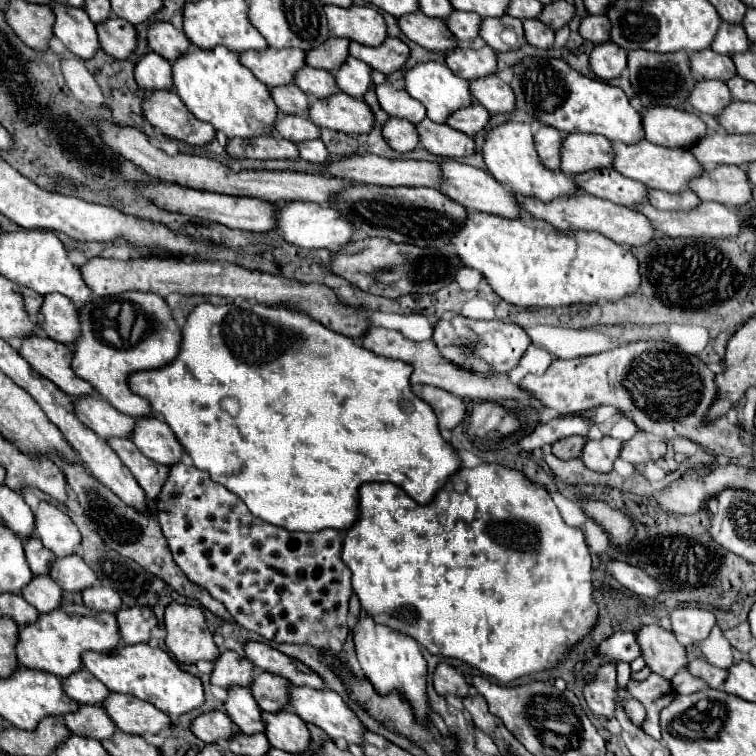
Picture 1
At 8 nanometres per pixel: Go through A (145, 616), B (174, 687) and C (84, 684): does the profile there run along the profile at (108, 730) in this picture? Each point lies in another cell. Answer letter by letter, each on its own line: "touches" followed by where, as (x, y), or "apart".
A: apart
B: apart
C: touches (91, 704)

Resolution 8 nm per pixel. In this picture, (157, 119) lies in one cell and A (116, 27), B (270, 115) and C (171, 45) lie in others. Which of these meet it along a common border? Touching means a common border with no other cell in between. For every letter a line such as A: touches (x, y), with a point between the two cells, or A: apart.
A: apart
B: touches (192, 112)
C: apart

